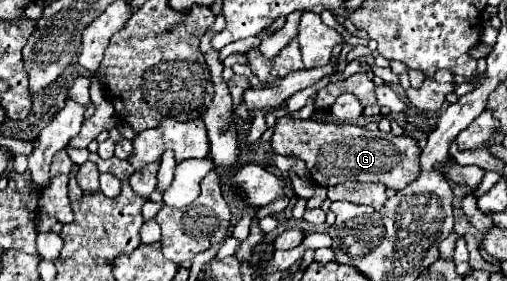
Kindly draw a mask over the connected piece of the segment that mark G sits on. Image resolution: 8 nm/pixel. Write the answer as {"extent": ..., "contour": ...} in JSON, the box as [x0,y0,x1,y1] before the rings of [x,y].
{"extent":[270,116,420,190],"contour":[[[284,116],[276,124],[270,146],[276,154],[296,154],[310,170],[310,180],[318,186],[336,186],[346,180],[382,182],[388,188],[402,190],[418,178],[420,148],[410,136],[384,134],[380,130],[366,130],[352,124],[318,124],[314,120],[300,120]]]}

